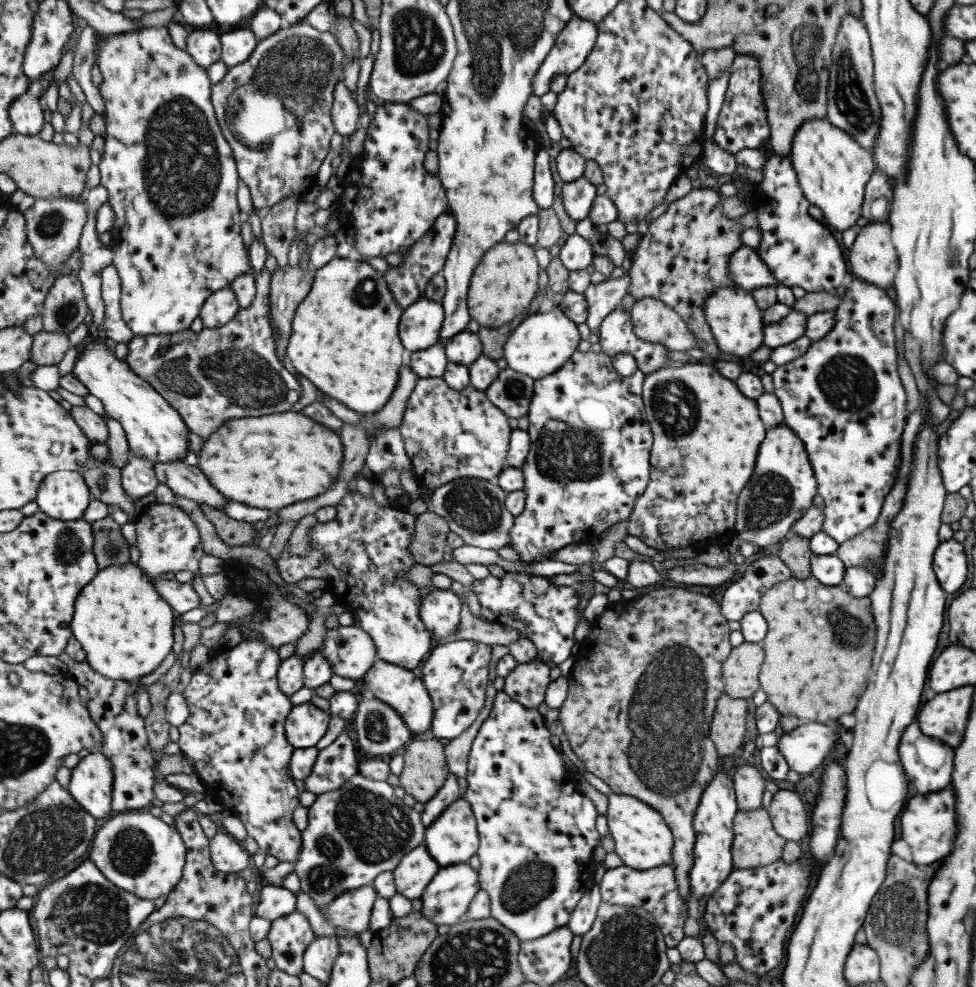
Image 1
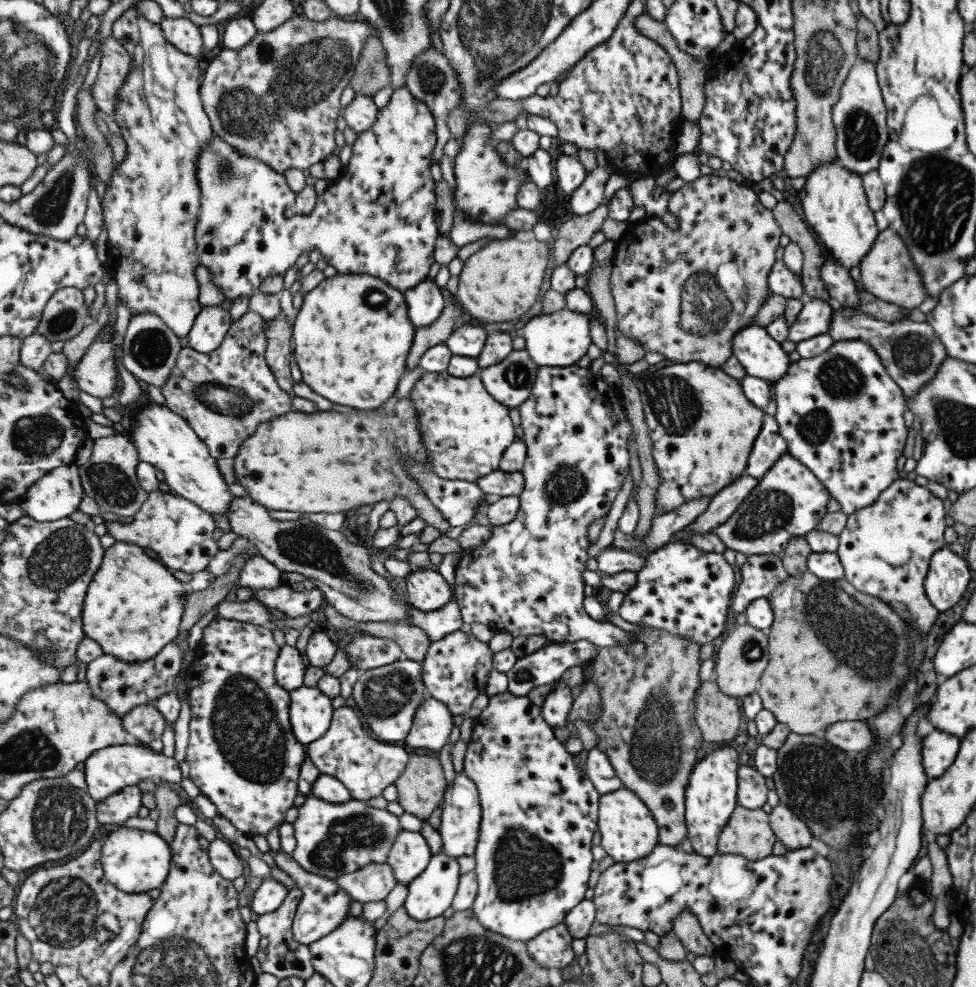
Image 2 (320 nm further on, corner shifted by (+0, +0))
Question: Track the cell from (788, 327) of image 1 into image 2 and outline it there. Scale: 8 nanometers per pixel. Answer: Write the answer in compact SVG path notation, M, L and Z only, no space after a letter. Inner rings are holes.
M804 296L801 301L800 312L787 330L787 339L796 344L825 334L834 311L833 303L818 298Z

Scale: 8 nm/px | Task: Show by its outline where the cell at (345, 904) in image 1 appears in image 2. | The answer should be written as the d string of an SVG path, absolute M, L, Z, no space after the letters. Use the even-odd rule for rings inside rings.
M283 850L277 852L274 856L276 864L287 875L294 880L296 887L303 891L303 898L299 903L296 917L293 925L294 939L305 945L313 945L323 937L327 937L333 931L340 928L345 921L351 916L351 904L353 898L341 889L335 880L321 877L317 874L311 874L307 870L303 870L302 866L296 861L292 854L287 854Z

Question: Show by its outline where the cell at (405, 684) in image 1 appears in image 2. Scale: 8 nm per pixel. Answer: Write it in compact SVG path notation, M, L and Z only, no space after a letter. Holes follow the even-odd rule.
M428 695L425 702L420 706L417 711L416 720L412 728L412 732L408 734L405 744L408 744L412 751L427 751L428 753L437 754L439 750L443 750L449 744L451 738L451 730L453 726L457 725L457 720L453 716L450 708L440 699L433 698Z

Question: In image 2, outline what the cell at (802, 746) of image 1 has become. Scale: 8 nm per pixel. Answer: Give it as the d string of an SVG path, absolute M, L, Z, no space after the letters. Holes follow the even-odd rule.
M835 722L821 736L845 752L859 752L874 746L874 732L865 722Z

